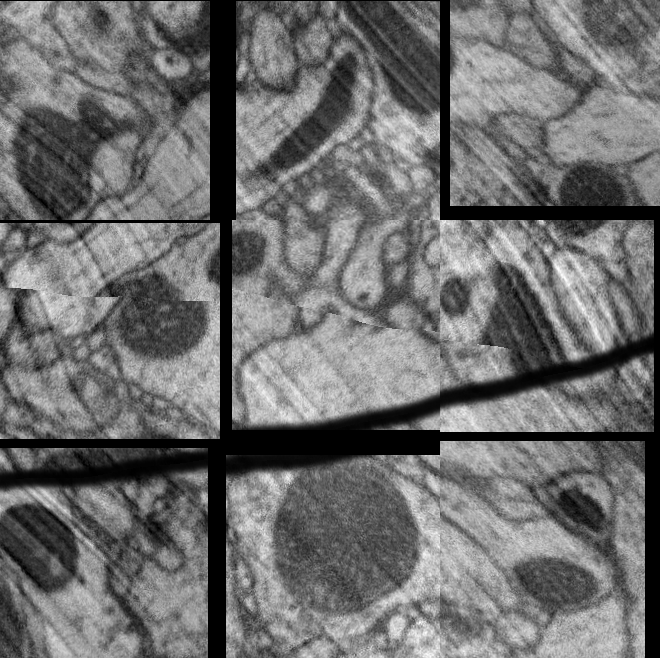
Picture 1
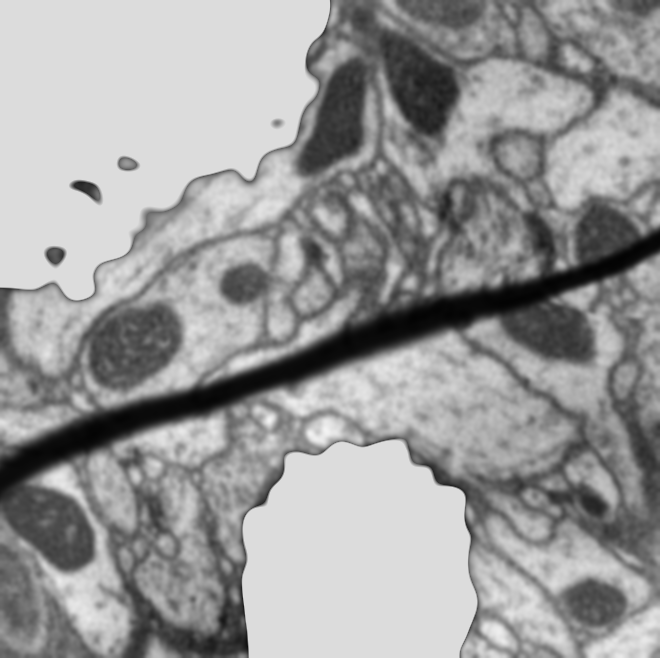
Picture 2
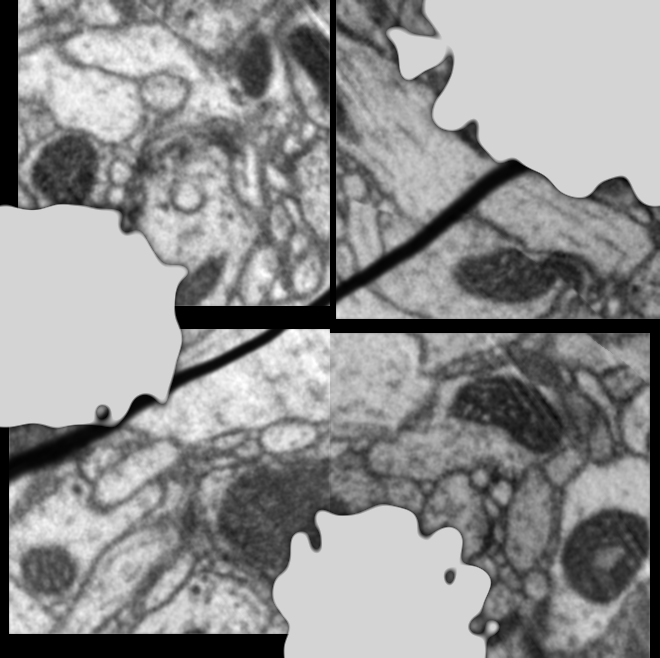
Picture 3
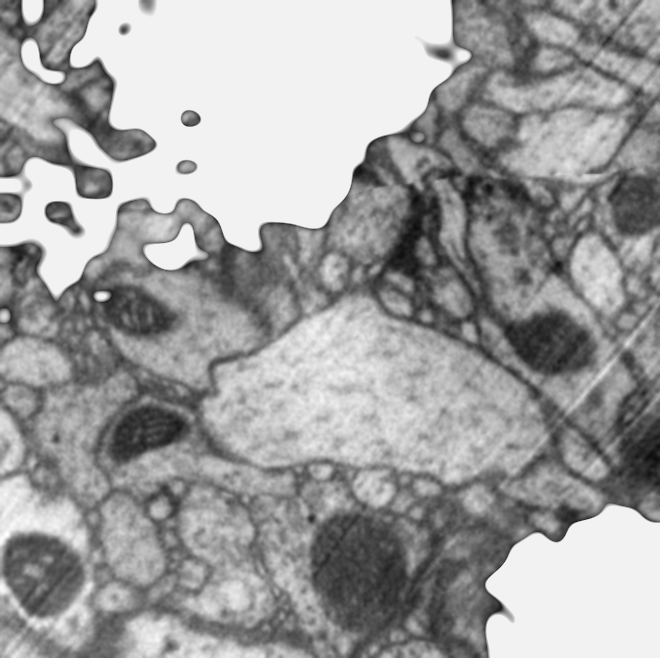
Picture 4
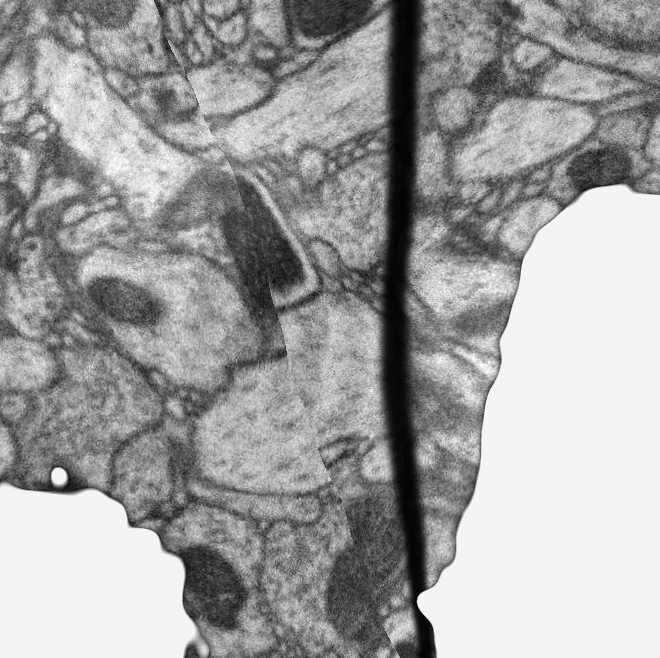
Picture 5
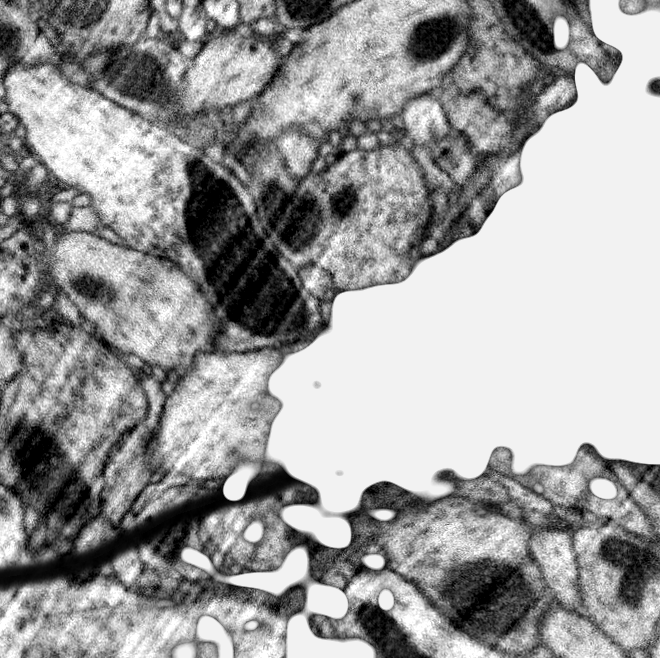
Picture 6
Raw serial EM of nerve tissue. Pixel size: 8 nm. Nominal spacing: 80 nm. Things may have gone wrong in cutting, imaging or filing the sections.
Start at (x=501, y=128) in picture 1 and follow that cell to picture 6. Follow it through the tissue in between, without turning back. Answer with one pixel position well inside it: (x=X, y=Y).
(x=490, y=133)

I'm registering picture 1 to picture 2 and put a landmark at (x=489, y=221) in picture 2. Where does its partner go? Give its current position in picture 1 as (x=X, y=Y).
(x=473, y=164)

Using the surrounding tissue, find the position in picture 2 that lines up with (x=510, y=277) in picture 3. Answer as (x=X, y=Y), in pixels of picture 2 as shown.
(x=126, y=353)

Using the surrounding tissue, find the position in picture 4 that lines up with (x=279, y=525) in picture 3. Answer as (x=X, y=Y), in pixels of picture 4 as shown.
(x=365, y=585)

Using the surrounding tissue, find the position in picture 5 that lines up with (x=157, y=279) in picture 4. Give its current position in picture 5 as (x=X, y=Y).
(x=167, y=268)

